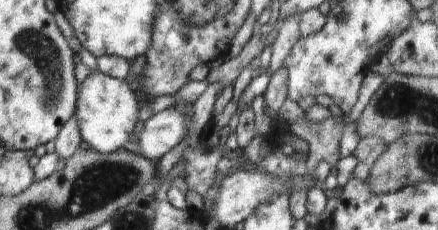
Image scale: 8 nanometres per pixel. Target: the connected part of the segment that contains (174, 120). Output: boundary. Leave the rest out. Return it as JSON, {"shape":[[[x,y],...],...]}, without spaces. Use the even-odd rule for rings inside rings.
{"shape":[[[174,106],[152,114],[133,138],[139,146],[139,156],[151,162],[159,160],[180,144],[187,134],[187,128],[184,114]]]}

